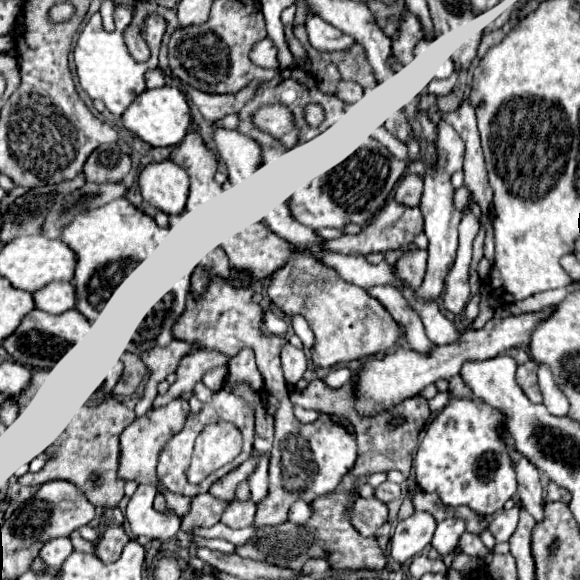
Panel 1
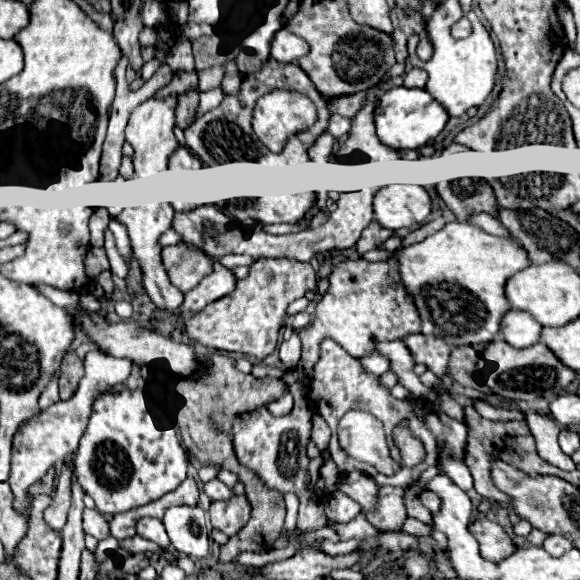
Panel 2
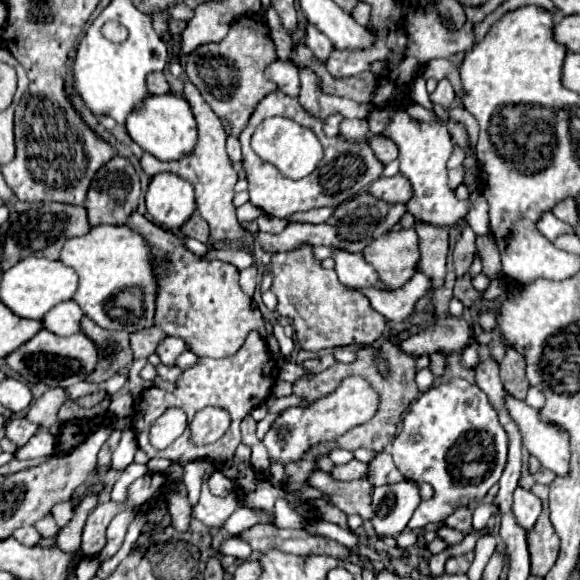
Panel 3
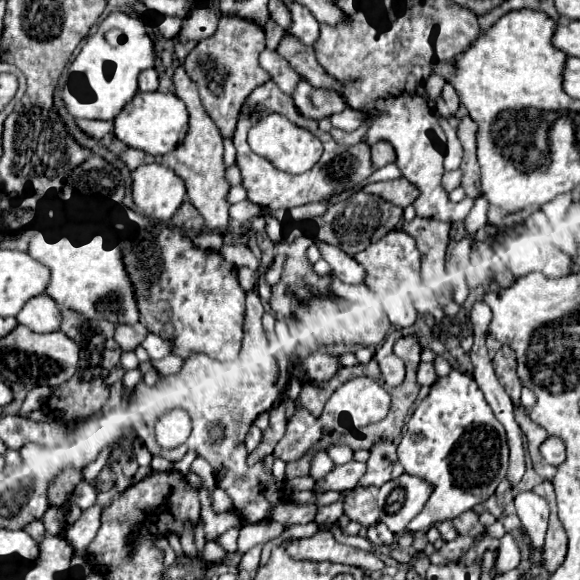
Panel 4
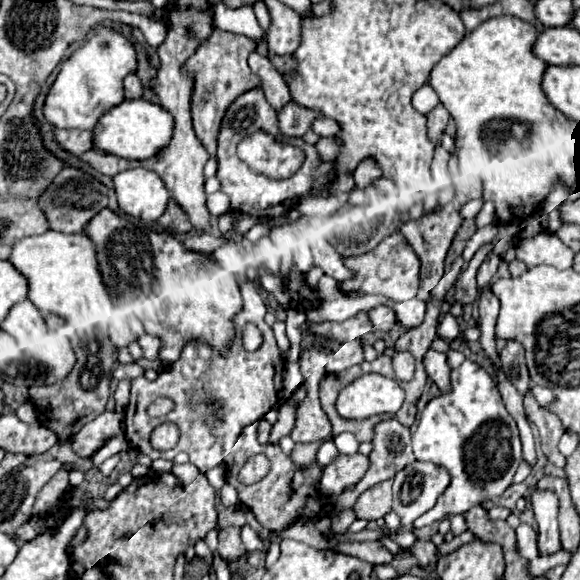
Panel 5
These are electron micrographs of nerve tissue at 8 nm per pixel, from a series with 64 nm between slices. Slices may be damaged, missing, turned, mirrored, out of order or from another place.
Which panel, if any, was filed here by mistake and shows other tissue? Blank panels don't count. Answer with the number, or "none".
none

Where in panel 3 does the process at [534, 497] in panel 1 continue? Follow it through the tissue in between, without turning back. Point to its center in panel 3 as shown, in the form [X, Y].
[526, 508]

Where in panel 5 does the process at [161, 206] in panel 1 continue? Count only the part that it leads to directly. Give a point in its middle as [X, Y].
[138, 191]

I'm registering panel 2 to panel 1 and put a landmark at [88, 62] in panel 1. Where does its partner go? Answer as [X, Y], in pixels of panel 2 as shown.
[481, 64]

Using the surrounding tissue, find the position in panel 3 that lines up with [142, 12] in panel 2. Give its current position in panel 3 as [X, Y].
[436, 41]

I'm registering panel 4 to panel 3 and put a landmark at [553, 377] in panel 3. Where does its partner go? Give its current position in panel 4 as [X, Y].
[547, 371]

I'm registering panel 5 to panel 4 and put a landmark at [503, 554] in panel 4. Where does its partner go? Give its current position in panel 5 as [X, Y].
[515, 546]

